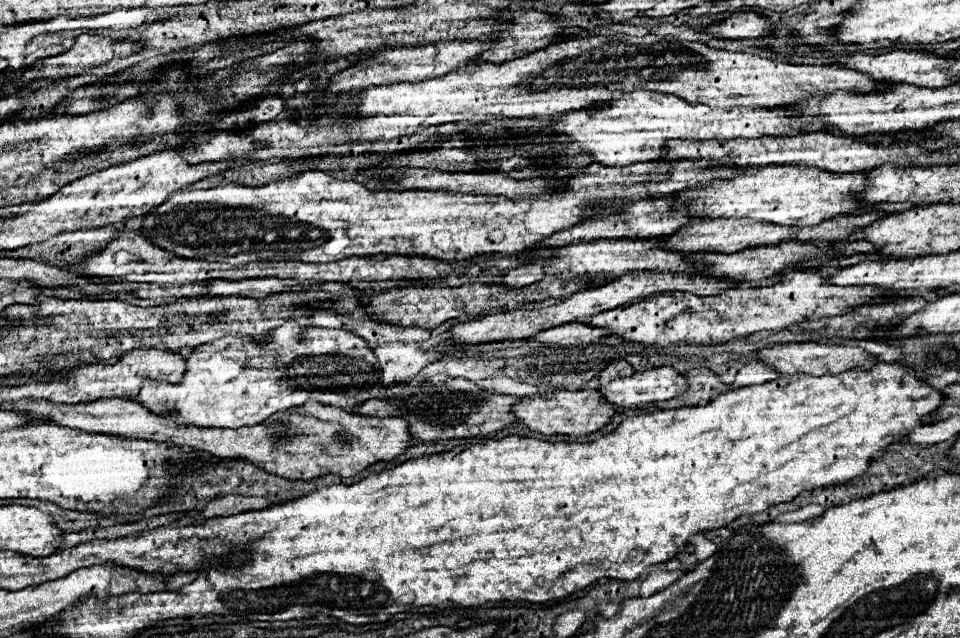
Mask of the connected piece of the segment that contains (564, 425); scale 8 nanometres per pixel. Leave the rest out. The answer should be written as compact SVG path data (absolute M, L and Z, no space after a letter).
M557 390L553 398L523 398L517 406L513 406L513 414L517 422L529 426L529 430L541 432L541 434L567 434L567 436L589 436L593 432L599 432L605 424L611 422L611 418L617 414L617 406L607 404L597 390Z

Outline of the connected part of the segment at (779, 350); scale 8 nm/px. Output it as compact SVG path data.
M801 342L801 344L777 344L773 348L765 348L759 352L759 360L771 364L781 374L811 374L811 376L825 376L825 374L841 374L845 370L855 368L871 368L877 358L865 352L859 346L845 346L845 344L819 344L819 342Z

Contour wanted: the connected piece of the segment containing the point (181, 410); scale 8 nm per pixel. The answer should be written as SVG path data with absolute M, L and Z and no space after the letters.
M291 320L283 322L275 330L275 336L267 344L243 344L233 336L223 336L211 344L199 346L187 358L187 372L181 384L143 384L143 400L147 400L147 410L155 414L169 414L175 410L175 420L195 426L215 426L215 428L241 428L255 426L267 420L271 414L301 406L307 400L319 400L321 404L339 406L345 410L355 408L371 398L377 398L381 390L381 368L373 350L363 338L349 330L331 328L309 328L307 340L299 340L299 326Z

